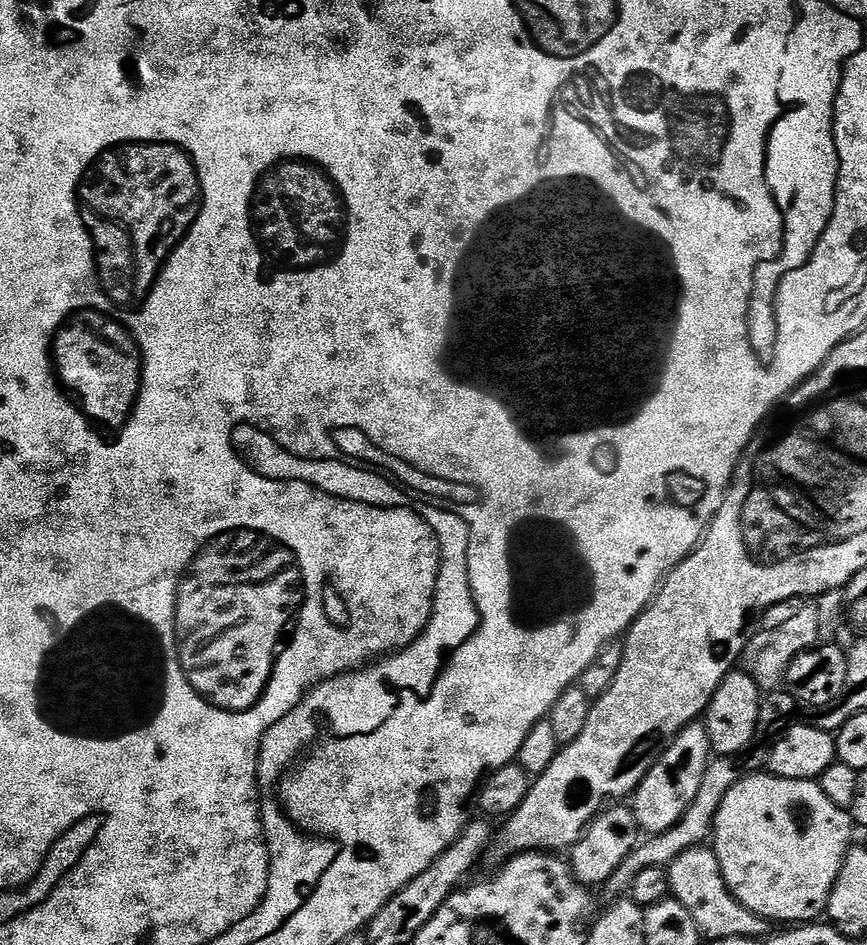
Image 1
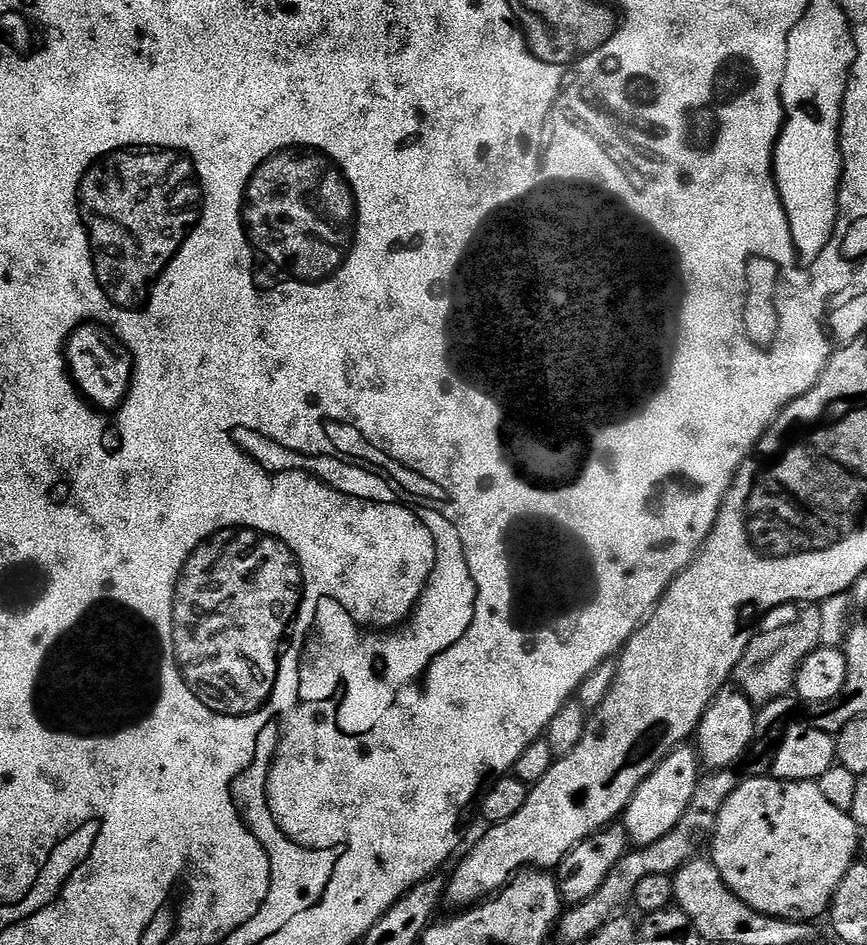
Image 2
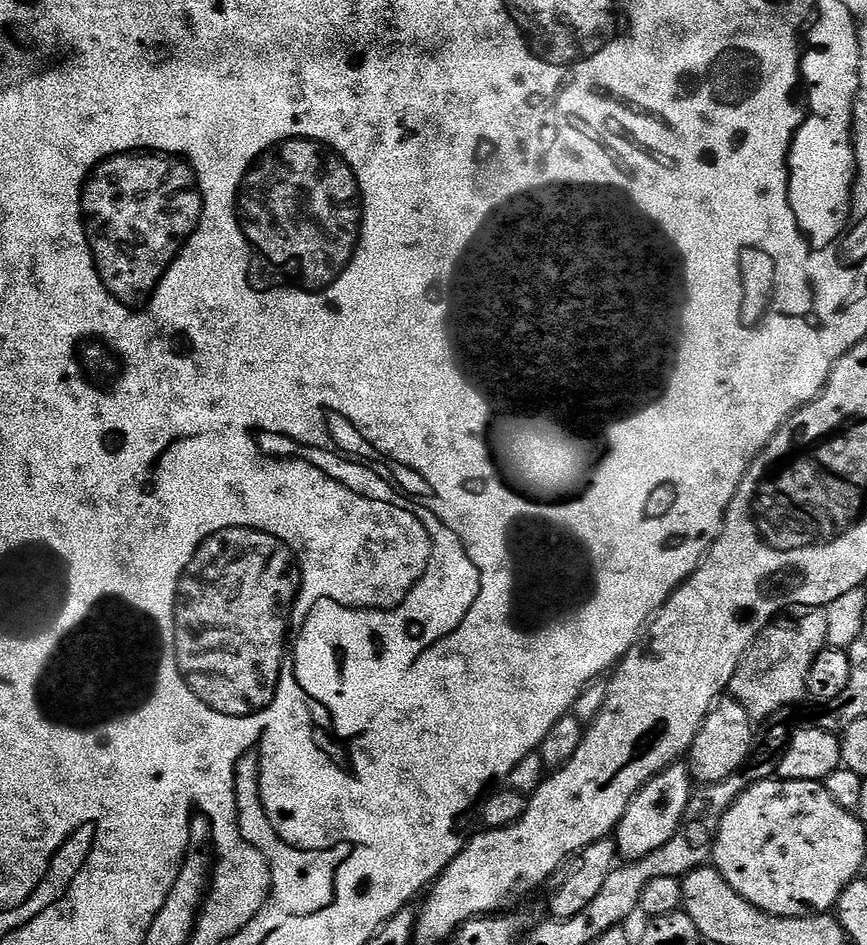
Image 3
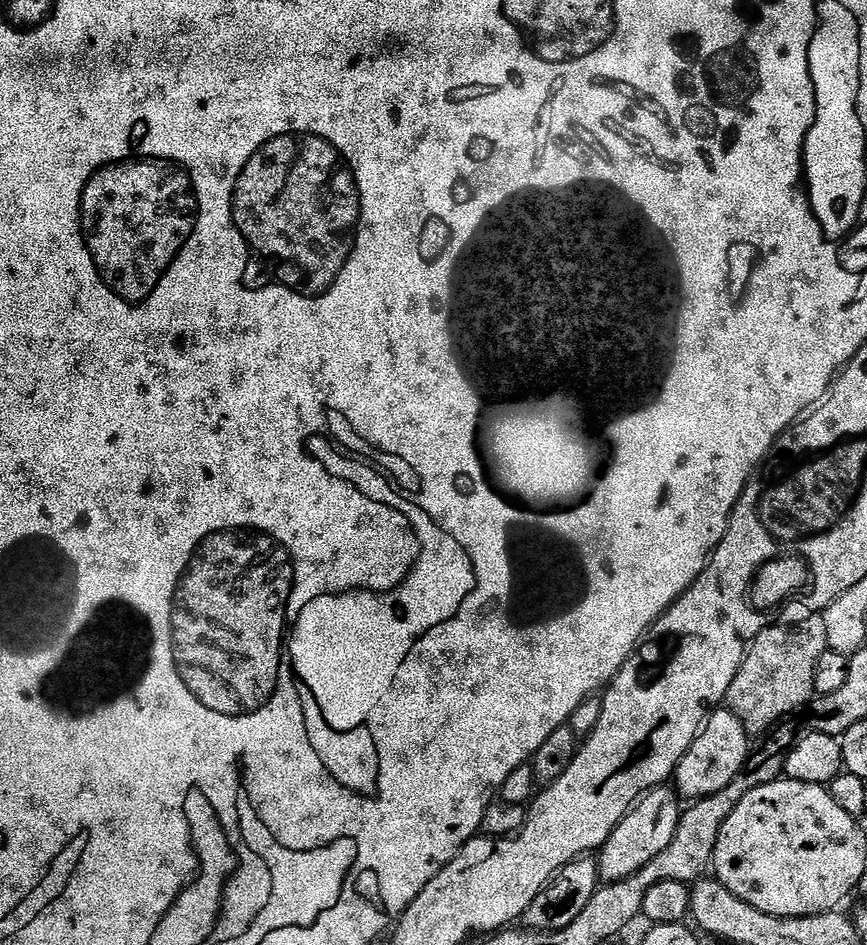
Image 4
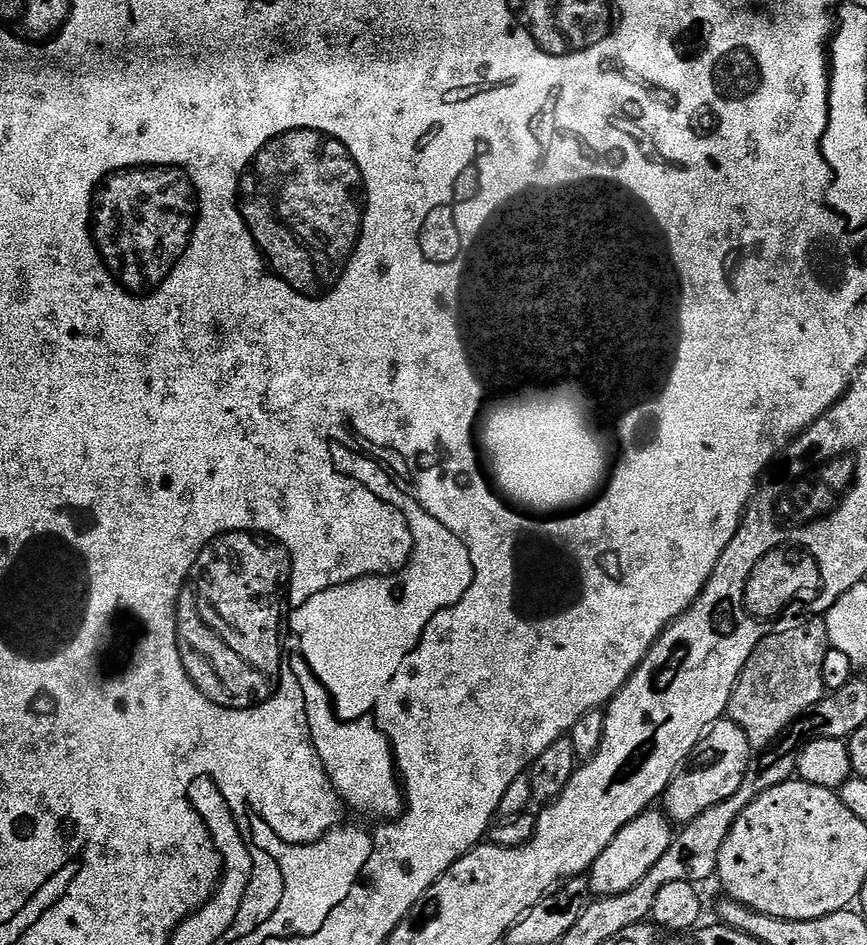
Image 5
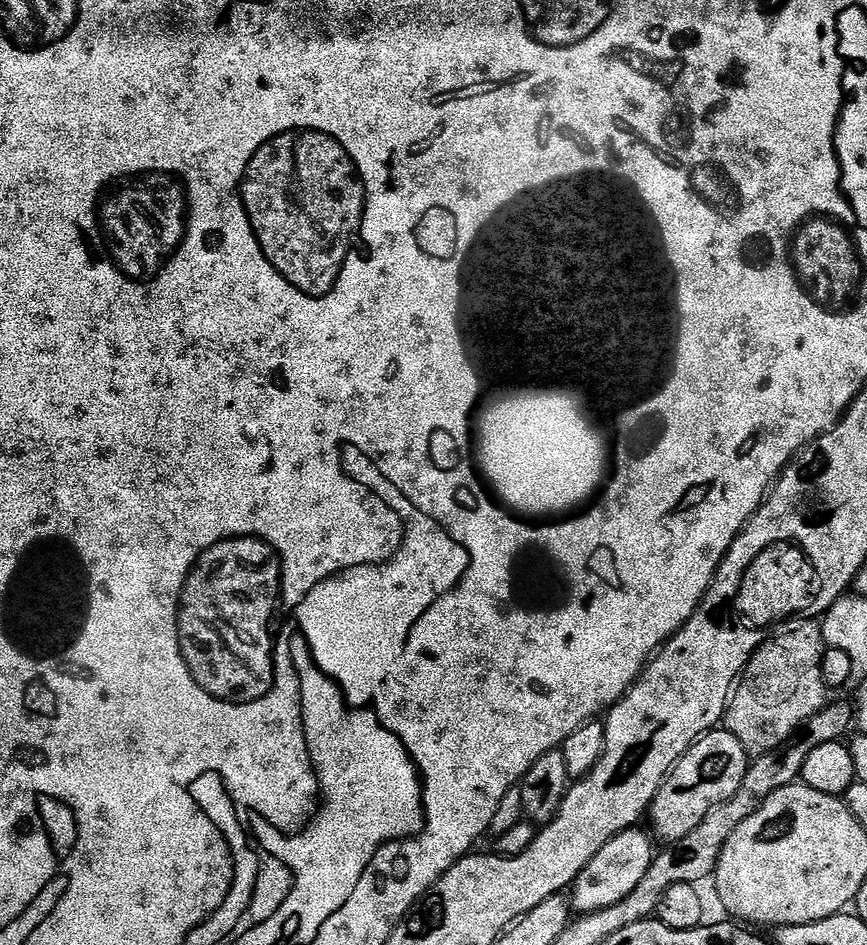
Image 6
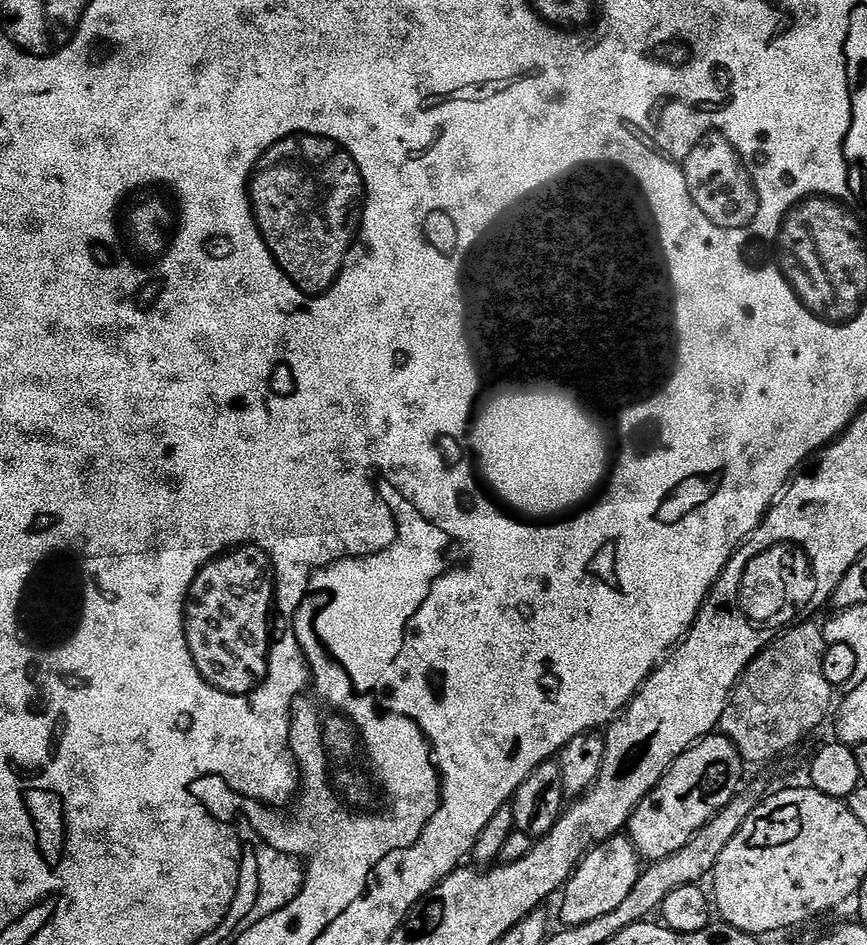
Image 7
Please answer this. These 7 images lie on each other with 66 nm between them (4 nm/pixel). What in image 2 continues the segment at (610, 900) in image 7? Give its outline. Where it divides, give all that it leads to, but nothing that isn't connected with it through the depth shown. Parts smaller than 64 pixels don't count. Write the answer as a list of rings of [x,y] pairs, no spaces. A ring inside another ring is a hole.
[[[695,747],[673,748],[672,753],[645,778],[642,786],[638,786],[632,801],[624,810],[622,823],[628,832],[629,841],[633,845],[643,846],[650,842],[658,842],[658,838],[670,834],[670,830],[678,826],[682,814],[686,814],[701,775],[702,765]]]

